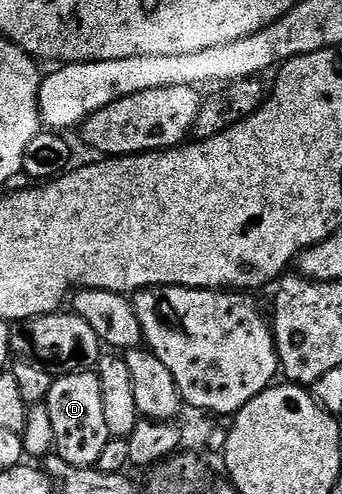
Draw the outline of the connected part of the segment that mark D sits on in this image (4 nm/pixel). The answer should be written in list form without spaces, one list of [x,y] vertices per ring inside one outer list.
[[[80,370],[54,377],[51,392],[43,404],[47,412],[51,412],[56,457],[67,460],[67,464],[72,466],[96,467],[99,456],[103,456],[103,448],[107,448],[110,440],[103,412],[103,388],[99,388],[97,373]]]

